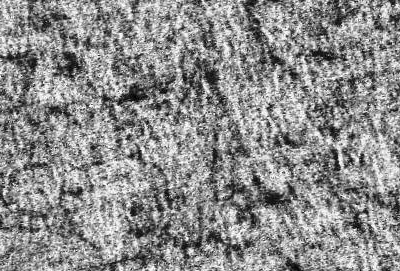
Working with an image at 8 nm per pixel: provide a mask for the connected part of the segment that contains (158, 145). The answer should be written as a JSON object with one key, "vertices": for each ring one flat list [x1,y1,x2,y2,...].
{"vertices":[[120,98,112,102,112,116,122,154,134,156,160,170,174,166,174,158,178,154,178,126,174,112,166,104,156,104,150,98]]}

